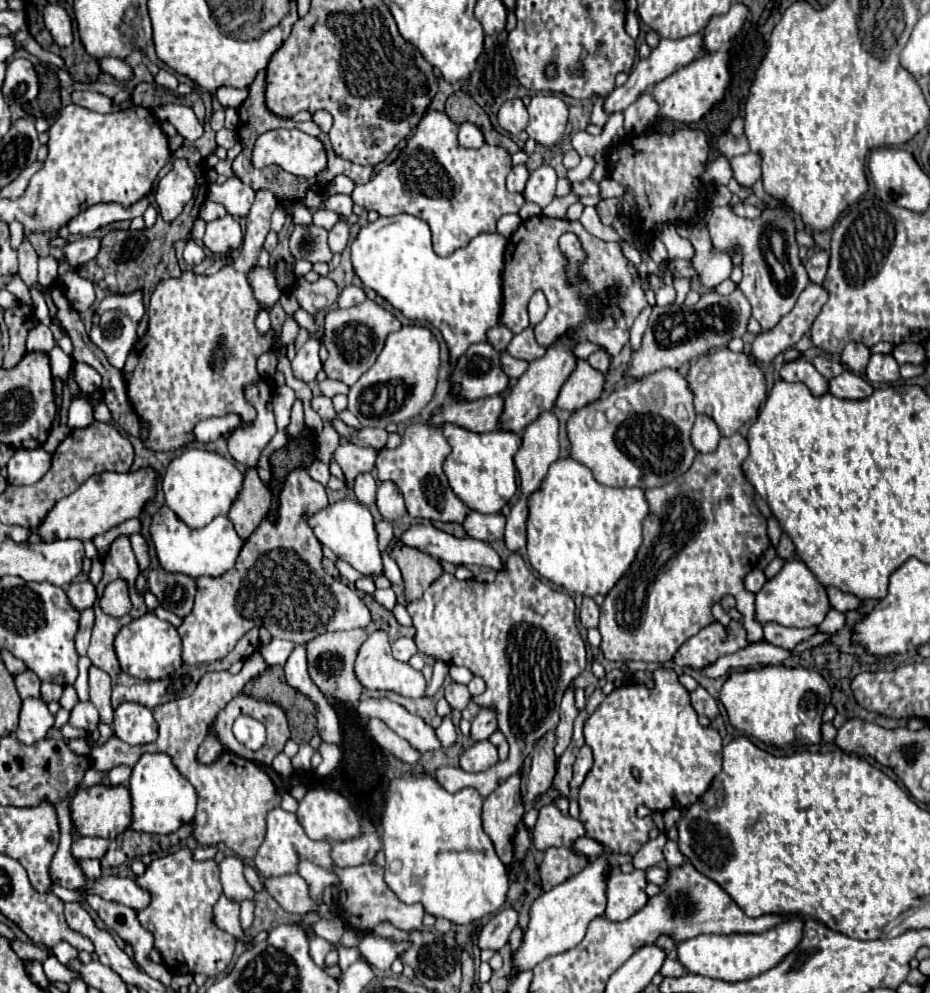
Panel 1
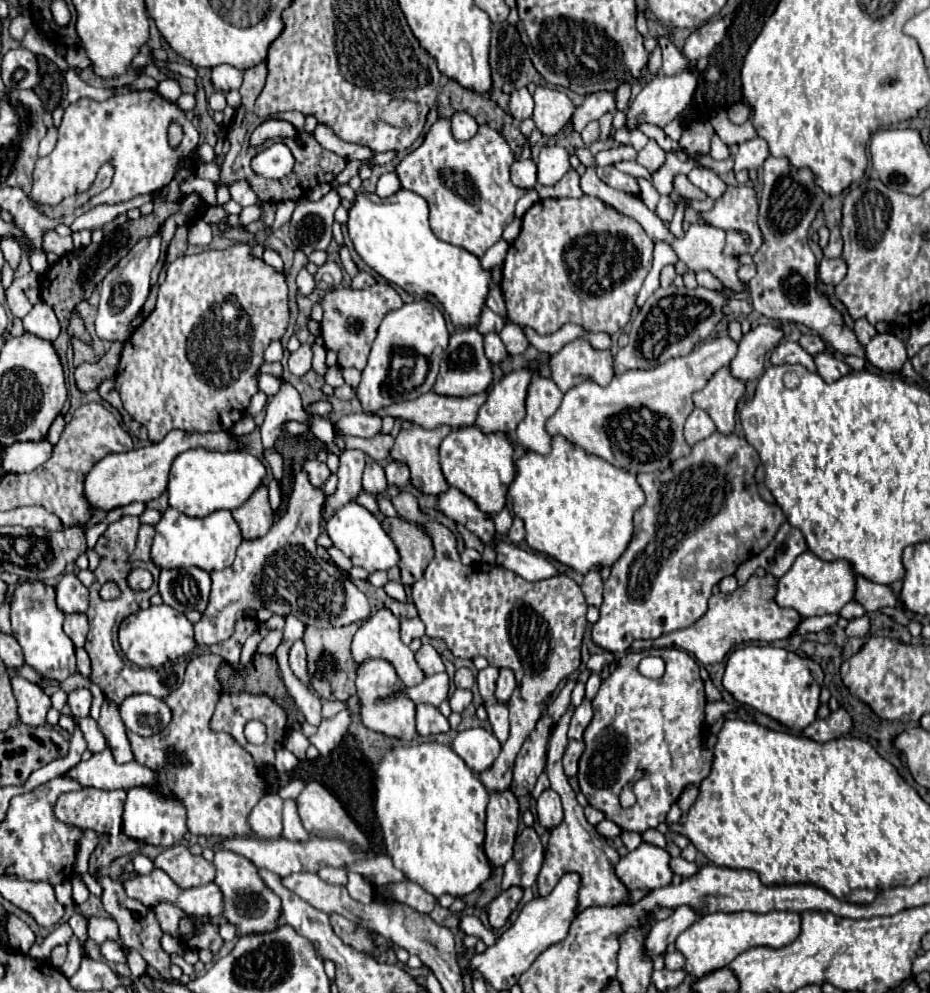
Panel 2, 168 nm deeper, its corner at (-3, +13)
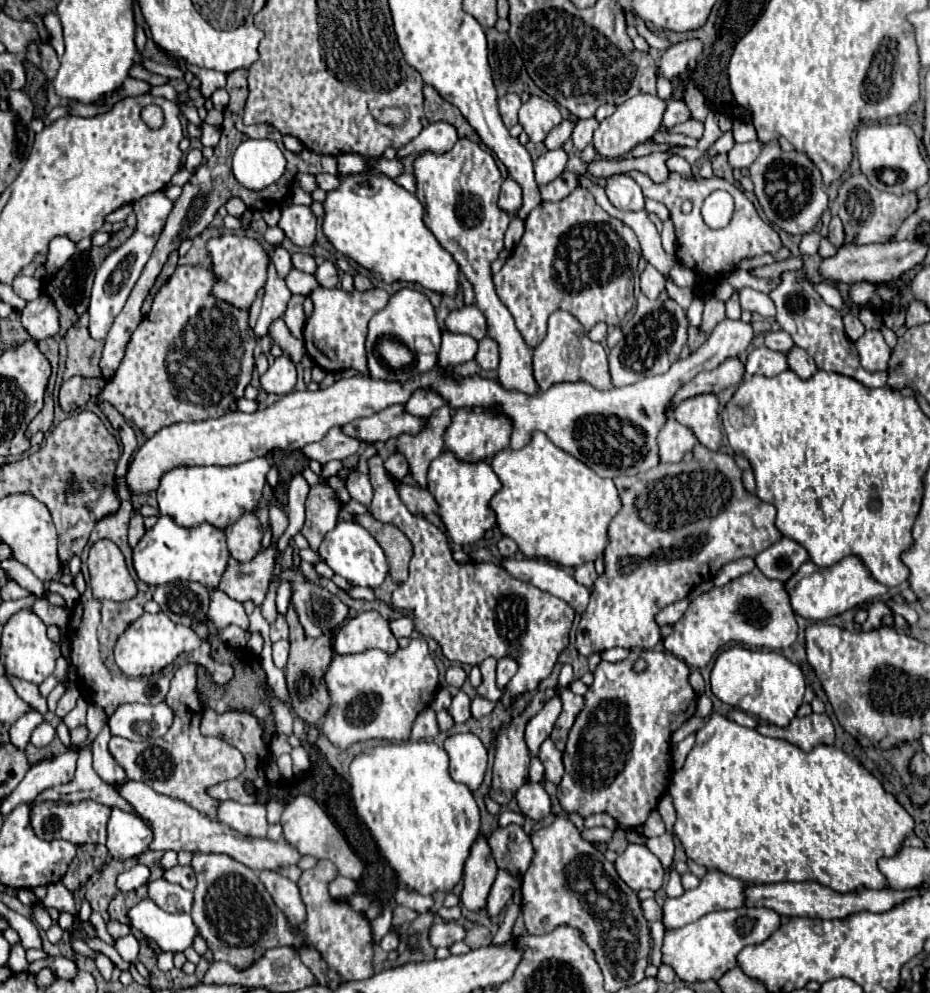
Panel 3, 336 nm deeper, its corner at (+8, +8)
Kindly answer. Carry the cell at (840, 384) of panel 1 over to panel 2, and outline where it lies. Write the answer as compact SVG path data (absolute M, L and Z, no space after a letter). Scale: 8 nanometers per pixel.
M819 353L813 357L815 359L815 365L817 365L817 373L827 381L827 383L833 383L837 381L839 377L847 375L851 369L847 363L843 363L841 359L835 359L833 355L829 353Z

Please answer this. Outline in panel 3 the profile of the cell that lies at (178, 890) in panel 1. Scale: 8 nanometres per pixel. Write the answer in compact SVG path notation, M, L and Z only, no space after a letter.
M174 866L164 870L162 874L164 880L174 882L174 884L182 884L184 888L194 888L196 886L196 874L192 870L192 866Z

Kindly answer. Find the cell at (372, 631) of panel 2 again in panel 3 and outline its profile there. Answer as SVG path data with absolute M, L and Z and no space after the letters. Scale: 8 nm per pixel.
M376 610L354 616L338 630L334 638L334 652L342 656L372 648L380 648L388 654L394 654L398 650L398 642L390 632L388 620L384 620Z

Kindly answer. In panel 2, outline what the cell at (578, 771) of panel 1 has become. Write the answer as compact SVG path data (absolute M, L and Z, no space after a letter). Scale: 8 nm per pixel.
M569 739L567 749L565 749L565 753L563 753L563 771L565 771L567 777L577 775L577 761L579 761L581 753L583 753L583 741L573 741L573 739Z

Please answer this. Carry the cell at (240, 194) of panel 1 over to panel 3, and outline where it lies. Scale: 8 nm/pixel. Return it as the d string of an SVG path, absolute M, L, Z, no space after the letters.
M234 196L234 198L230 198L230 200L226 202L226 210L228 210L228 214L240 218L240 216L246 212L246 204L244 204L240 198Z

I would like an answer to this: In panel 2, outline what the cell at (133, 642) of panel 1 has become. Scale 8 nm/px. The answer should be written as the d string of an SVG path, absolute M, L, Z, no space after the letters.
M151 605L149 609L129 615L119 627L119 645L123 655L137 667L159 667L167 661L175 661L195 649L193 623L177 609L169 605Z

